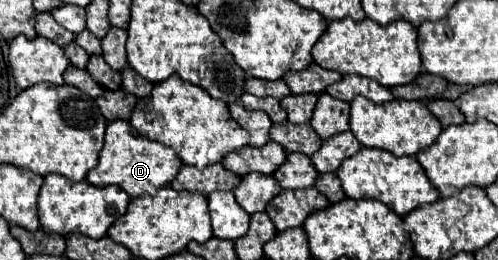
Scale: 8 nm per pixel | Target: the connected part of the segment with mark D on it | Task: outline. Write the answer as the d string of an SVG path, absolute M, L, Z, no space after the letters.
M113 121L107 125L105 131L105 145L101 151L99 165L89 171L87 181L97 187L119 185L125 193L129 193L129 197L153 195L157 193L157 189L169 185L173 177L177 177L181 165L183 165L181 159L167 145L161 145L157 141L139 135L129 125L129 121Z

